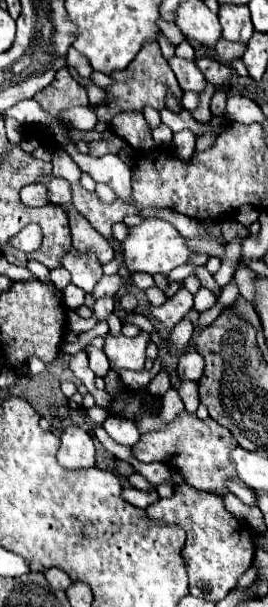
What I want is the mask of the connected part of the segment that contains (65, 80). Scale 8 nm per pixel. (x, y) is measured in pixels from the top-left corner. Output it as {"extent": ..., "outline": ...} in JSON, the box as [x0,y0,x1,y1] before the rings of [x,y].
{"extent":[34,69,88,119],"outline":[[[60,69],[52,83],[38,91],[34,99],[54,117],[58,119],[58,113],[68,107],[78,107],[78,105],[88,105],[86,89],[68,73],[68,69]]]}

